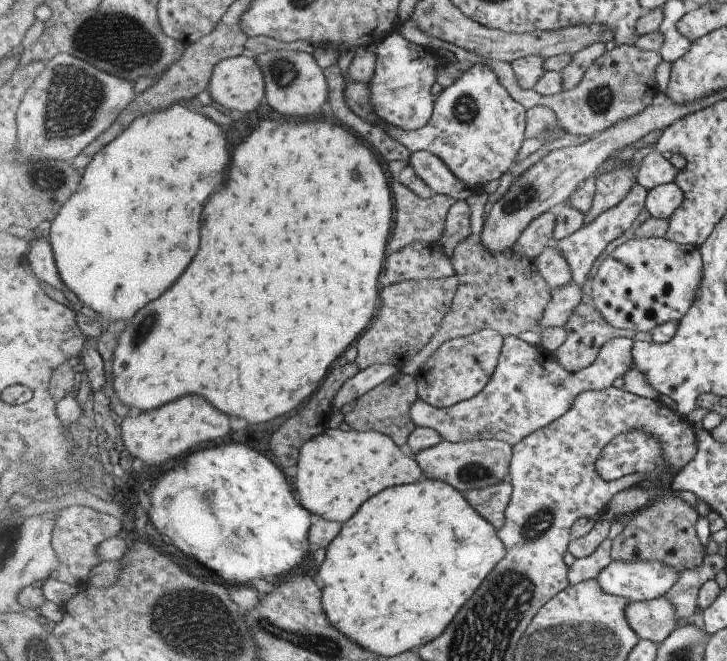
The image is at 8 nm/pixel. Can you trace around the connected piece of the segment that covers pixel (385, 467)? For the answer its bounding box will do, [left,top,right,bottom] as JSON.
[295,427,424,523]

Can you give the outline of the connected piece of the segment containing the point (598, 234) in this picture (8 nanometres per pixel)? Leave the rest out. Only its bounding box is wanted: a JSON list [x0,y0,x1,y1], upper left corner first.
[553,182,647,287]

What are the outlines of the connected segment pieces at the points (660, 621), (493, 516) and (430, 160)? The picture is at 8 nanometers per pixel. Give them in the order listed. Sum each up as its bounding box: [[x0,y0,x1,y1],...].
[[626,596,679,642],[465,479,514,530],[410,151,473,201]]

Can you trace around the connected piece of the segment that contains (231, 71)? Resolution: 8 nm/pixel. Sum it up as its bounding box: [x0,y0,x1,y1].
[208,53,266,112]

